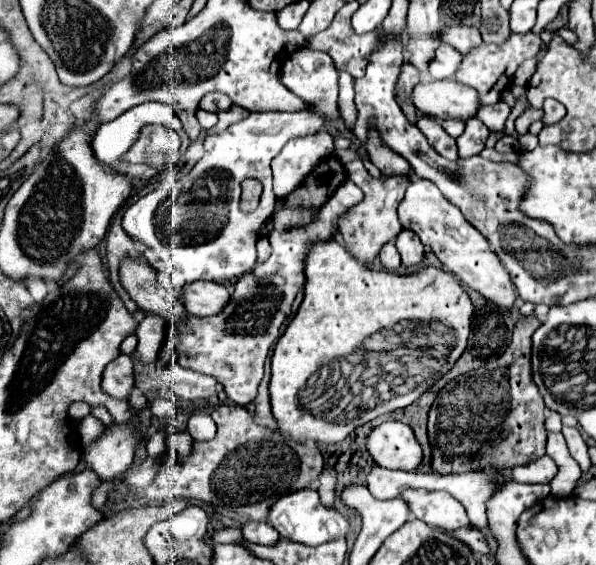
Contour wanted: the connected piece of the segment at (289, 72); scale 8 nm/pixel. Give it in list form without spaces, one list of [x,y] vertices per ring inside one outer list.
[[[310,47],[298,49],[294,55],[290,55],[280,71],[280,81],[300,99],[306,103],[306,111],[318,113],[320,117],[334,123],[340,117],[338,107],[338,69],[332,61],[332,57],[324,51],[316,51]]]

